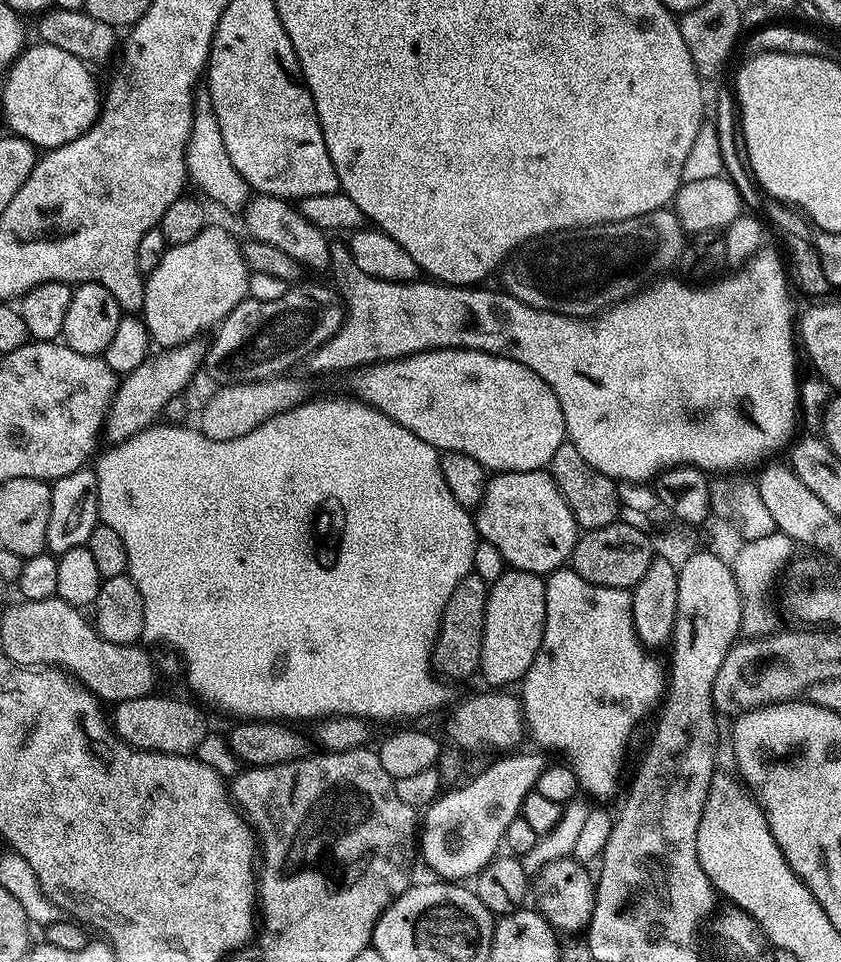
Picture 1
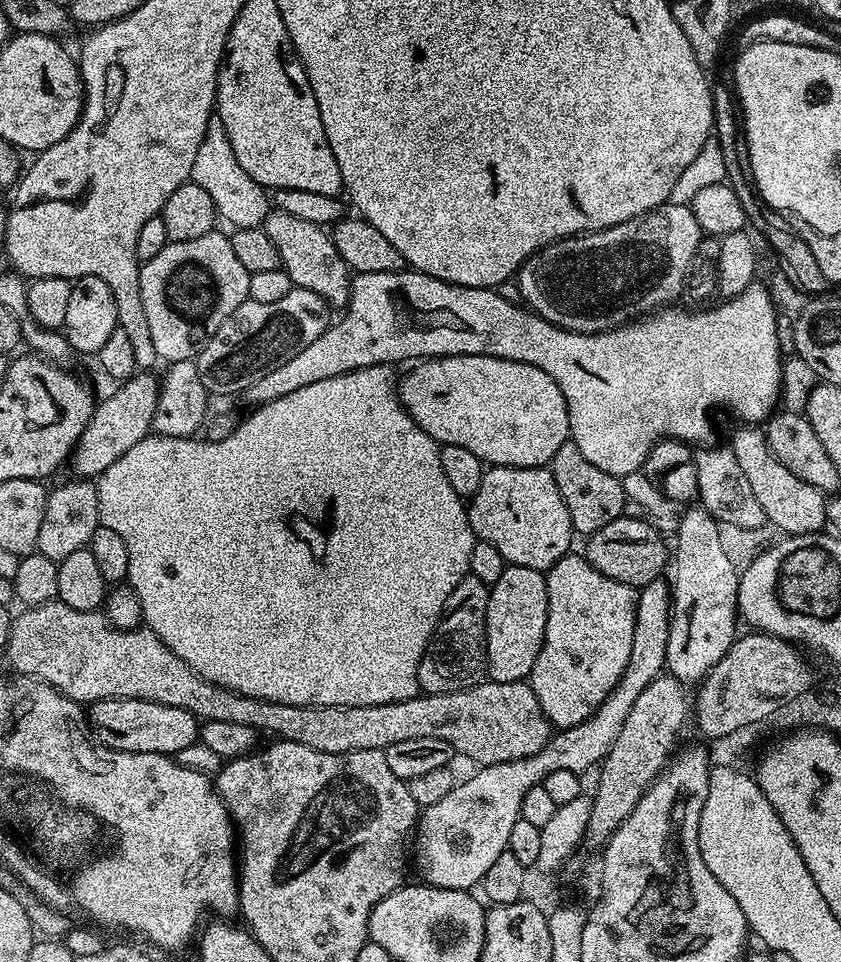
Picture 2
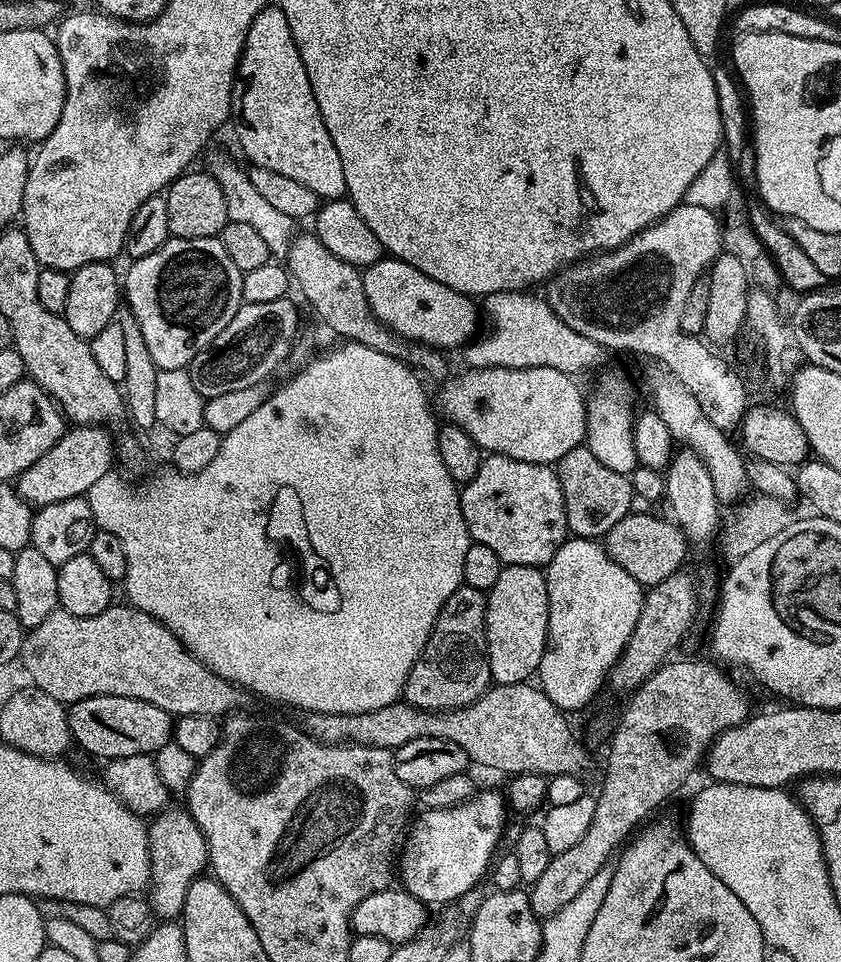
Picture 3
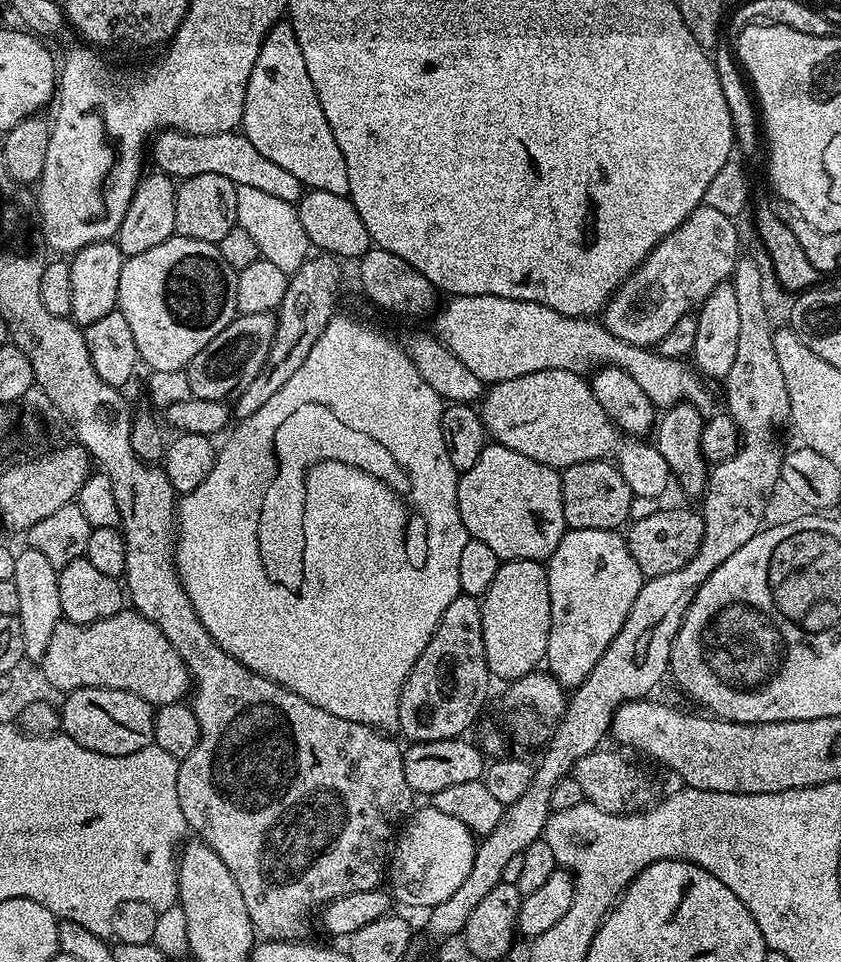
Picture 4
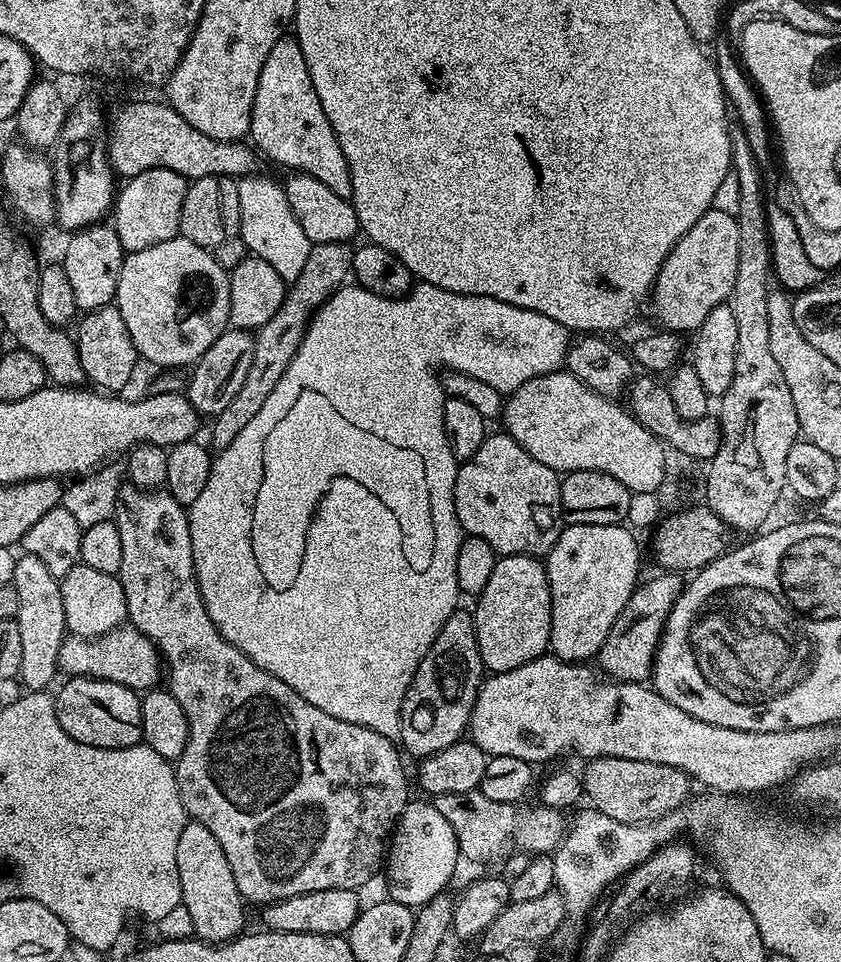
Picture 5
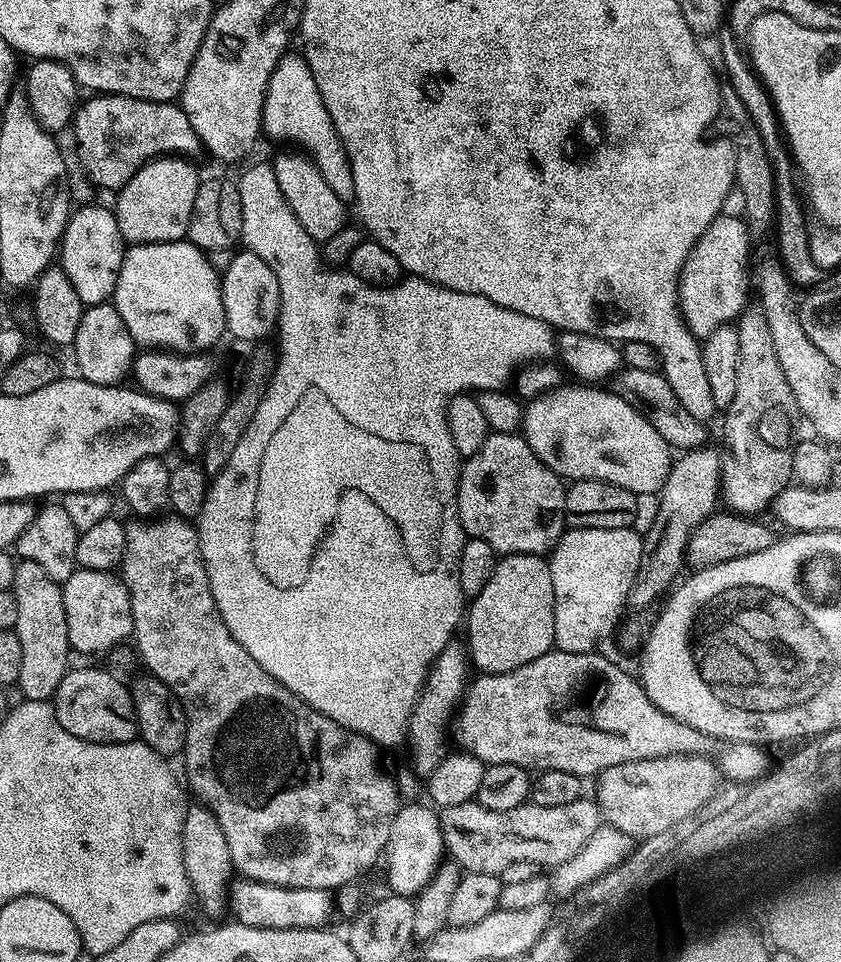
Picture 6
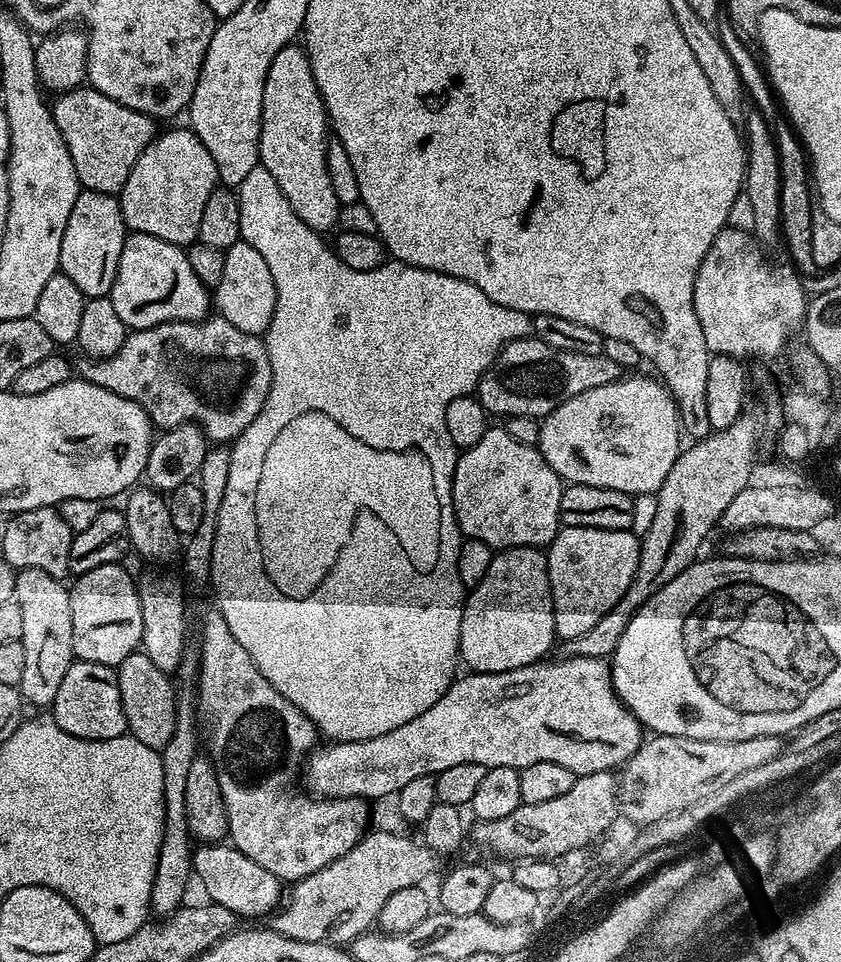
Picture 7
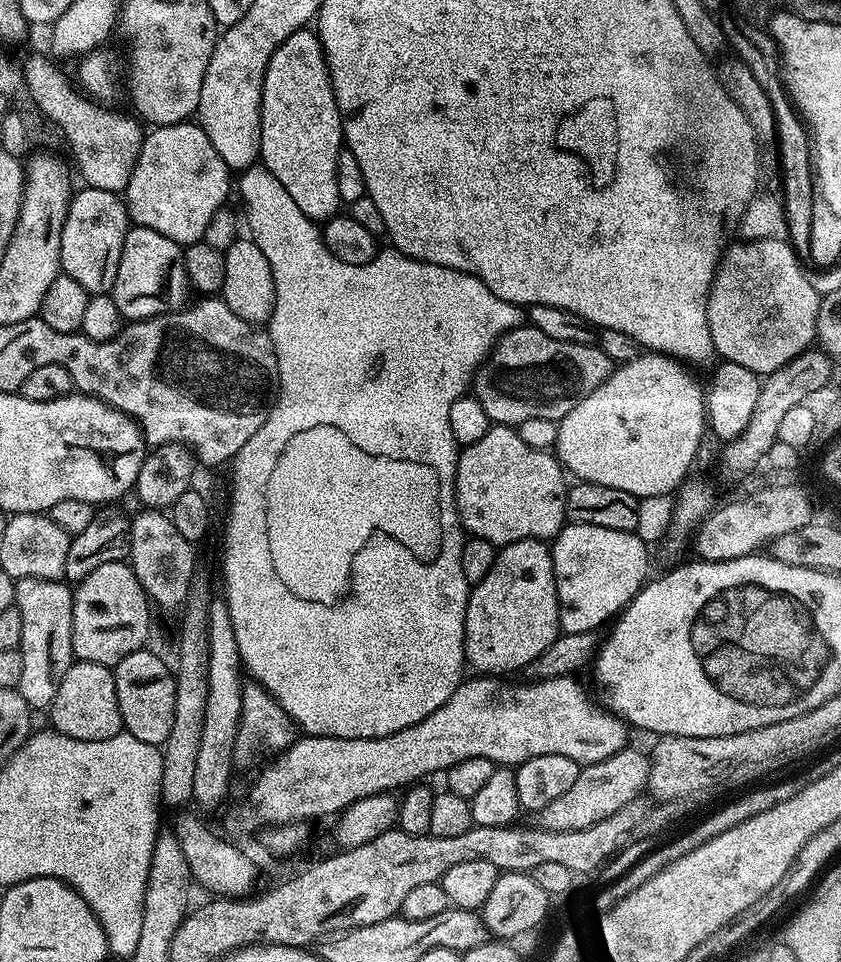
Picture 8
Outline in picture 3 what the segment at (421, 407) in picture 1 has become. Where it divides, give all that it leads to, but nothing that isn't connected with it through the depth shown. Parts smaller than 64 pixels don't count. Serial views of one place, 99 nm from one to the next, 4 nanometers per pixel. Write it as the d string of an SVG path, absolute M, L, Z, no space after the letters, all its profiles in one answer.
M473 368L454 376L443 381L439 411L442 416L444 411L445 421L462 426L485 453L552 466L562 454L570 454L570 450L585 443L588 435L586 396L580 393L569 373L553 368Z

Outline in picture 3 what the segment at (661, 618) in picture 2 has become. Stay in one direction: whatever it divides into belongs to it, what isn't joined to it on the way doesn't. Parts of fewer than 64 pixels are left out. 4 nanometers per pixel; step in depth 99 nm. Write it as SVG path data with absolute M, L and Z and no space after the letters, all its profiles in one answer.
M480 791L472 795L465 804L459 804L446 810L430 808L421 811L419 813L421 816L417 815L411 821L410 831L403 841L402 851L398 856L398 876L399 879L400 876L404 879L403 891L409 892L414 898L421 900L425 906L448 903L451 905L459 900L462 894L473 891L477 887L476 883L483 876L485 879L486 873L497 855L496 847L499 846L500 835L504 832L504 812L506 813L506 800L501 793L499 796L496 792Z

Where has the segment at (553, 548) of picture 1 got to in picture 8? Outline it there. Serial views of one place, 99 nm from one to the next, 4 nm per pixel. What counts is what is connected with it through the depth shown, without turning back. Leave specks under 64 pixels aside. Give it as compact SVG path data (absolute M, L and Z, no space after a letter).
M498 424L488 429L487 434L482 438L478 438L478 442L467 445L456 457L456 513L460 516L461 525L468 536L477 536L486 542L503 546L505 544L513 544L519 540L543 540L551 541L560 529L566 523L564 515L564 507L566 506L566 498L568 497L569 481L564 481L566 477L565 469L562 467L555 455L548 450L534 450L530 446L526 446L526 442L522 442L519 431L515 427L507 424Z

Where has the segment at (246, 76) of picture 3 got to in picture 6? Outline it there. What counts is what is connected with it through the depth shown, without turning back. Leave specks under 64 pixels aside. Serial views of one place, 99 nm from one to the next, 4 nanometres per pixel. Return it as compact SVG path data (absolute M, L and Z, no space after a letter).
M286 54L274 66L270 74L270 82L264 99L264 122L262 132L267 136L289 136L297 140L299 147L318 166L322 178L330 182L330 190L338 194L345 202L355 201L354 174L350 166L350 158L338 138L338 130L334 130L334 122L330 118L330 110L326 110L326 102L322 102L322 94L318 94L318 86L314 82L314 74L303 55Z

